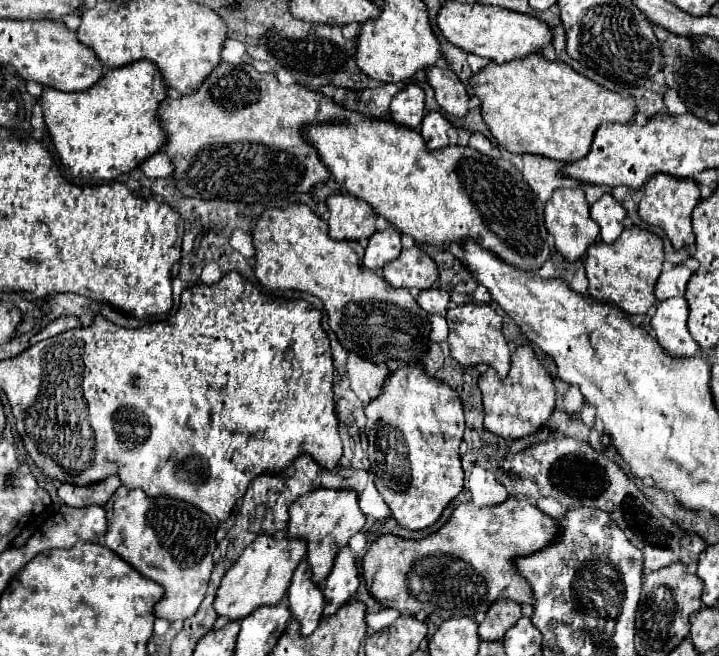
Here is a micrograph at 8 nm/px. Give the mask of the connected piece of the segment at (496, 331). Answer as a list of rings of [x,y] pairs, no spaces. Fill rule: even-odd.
[[[474,303],[456,305],[454,309],[448,309],[446,321],[450,327],[450,337],[448,337],[450,353],[460,365],[468,367],[468,365],[486,363],[494,367],[502,379],[508,375],[510,349],[502,335],[502,317],[496,313],[492,305],[474,305]]]

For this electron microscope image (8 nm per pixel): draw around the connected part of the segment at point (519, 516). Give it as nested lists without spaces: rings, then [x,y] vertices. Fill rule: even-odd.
[[[508,497],[492,507],[460,503],[444,527],[420,541],[382,535],[368,547],[362,567],[370,595],[384,607],[410,615],[426,611],[442,619],[476,615],[486,613],[490,603],[500,597],[530,603],[532,587],[518,573],[516,559],[548,547],[558,533],[558,521],[528,499]]]

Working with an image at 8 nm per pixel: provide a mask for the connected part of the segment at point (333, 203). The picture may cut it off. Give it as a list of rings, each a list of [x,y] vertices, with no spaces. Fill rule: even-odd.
[[[330,195],[326,199],[330,211],[330,237],[332,239],[368,239],[376,227],[376,213],[362,199],[352,195]]]

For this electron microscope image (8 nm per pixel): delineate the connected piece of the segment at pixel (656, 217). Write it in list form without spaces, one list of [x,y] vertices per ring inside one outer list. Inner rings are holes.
[[[654,175],[646,185],[644,185],[644,195],[640,199],[638,205],[638,215],[642,221],[646,221],[648,225],[660,227],[666,237],[670,239],[674,249],[682,249],[686,245],[694,243],[694,233],[692,233],[692,223],[690,223],[690,215],[692,209],[700,203],[700,189],[696,181],[688,181],[688,179],[676,179],[670,175]]]

